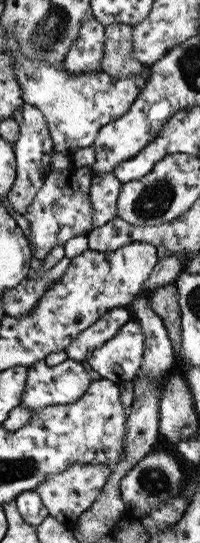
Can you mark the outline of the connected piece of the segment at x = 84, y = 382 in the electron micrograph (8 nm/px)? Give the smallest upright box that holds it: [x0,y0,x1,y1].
[21,358,94,415]

